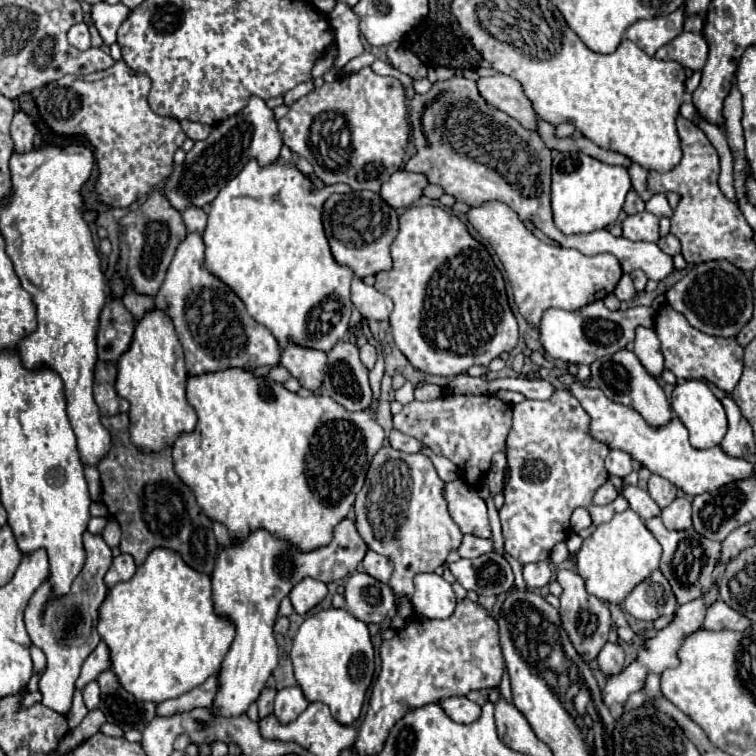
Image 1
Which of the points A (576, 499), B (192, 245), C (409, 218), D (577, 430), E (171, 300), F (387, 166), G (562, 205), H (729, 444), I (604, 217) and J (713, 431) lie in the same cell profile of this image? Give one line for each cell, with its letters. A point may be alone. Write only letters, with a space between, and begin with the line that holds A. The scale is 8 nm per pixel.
A D
B E
C
F
G I
H
J

